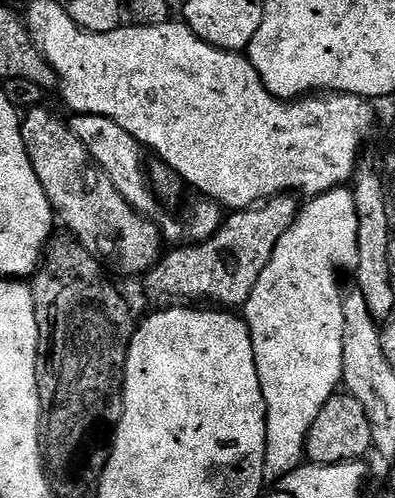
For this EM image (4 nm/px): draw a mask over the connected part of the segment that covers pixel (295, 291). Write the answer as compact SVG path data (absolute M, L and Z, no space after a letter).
M340 186L333 190L312 196L300 207L299 217L285 230L285 235L281 237L281 242L273 250L273 258L269 258L269 266L261 273L261 278L257 278L257 286L253 286L253 294L249 294L246 304L241 309L241 315L247 321L247 329L253 342L253 358L257 362L257 374L261 378L261 394L265 398L267 407L267 441L265 442L265 466L263 467L264 477L268 481L282 482L285 474L297 470L300 464L304 463L307 451L307 435L317 422L317 414L329 402L329 398L340 391L343 383L343 339L345 338L345 310L343 309L344 289L339 289L339 271L342 268L354 270L357 266L357 206L355 205L355 193L350 187Z

